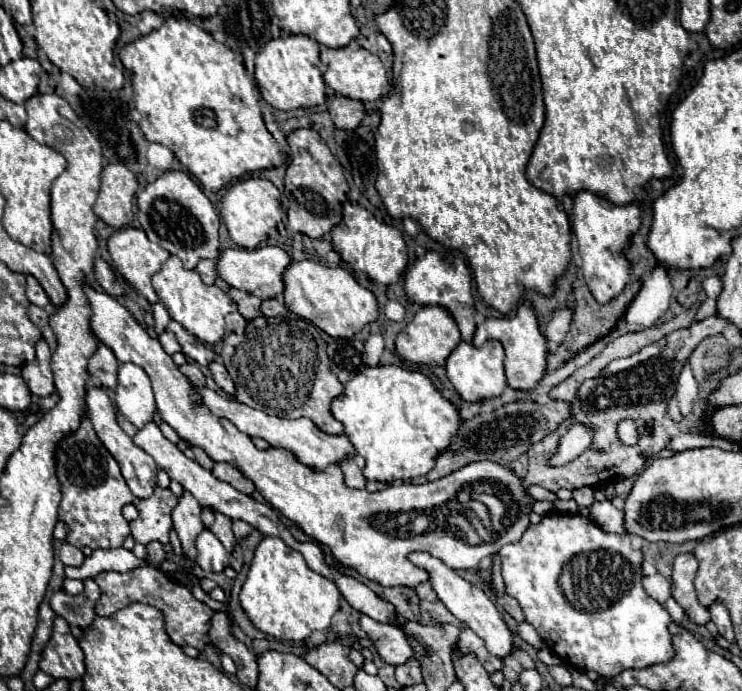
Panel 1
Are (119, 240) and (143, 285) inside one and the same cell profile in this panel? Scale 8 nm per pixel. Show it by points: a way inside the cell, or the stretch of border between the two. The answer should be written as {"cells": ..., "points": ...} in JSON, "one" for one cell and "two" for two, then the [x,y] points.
{"cells":"one","points":[[113,247],[132,273]]}

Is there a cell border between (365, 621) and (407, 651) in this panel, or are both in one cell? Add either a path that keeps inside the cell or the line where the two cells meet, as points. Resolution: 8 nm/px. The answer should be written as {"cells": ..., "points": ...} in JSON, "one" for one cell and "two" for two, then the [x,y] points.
{"cells":"one","points":[[399,639]]}

